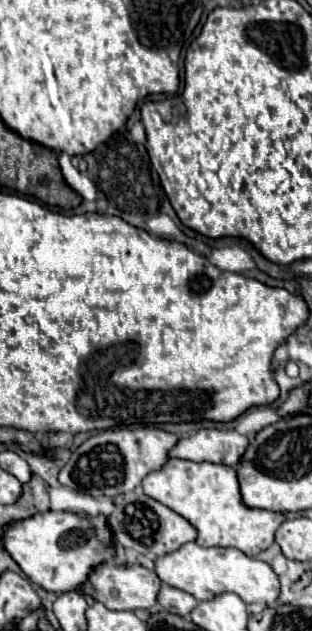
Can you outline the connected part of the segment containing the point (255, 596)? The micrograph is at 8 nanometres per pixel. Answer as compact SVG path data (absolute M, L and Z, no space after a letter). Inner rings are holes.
M184 543L178 551L156 557L154 571L162 583L182 589L198 601L212 599L218 593L236 593L244 603L272 605L280 593L280 583L272 567L260 559L248 557L238 549L224 547L200 547L196 543Z

